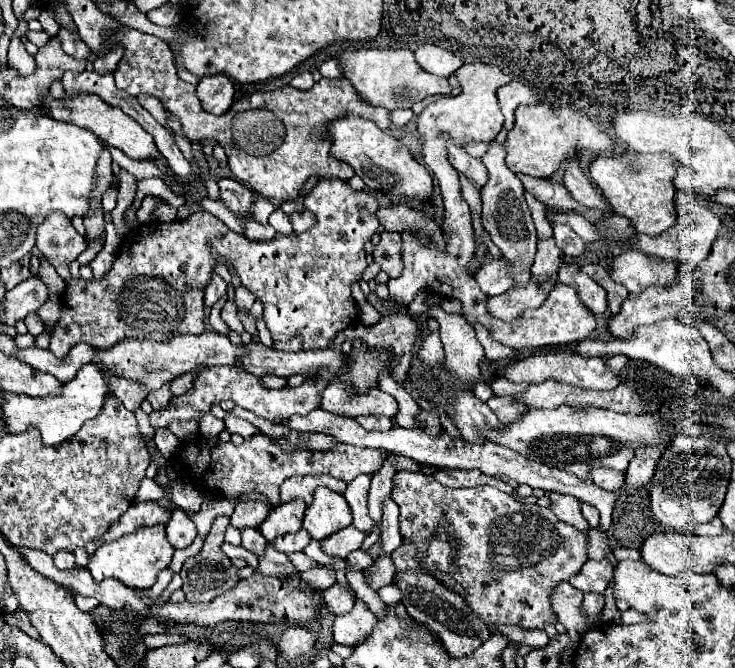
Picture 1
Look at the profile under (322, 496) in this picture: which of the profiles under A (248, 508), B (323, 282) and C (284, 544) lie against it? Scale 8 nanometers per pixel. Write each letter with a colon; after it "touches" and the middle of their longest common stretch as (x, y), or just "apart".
A: apart
B: apart
C: touches (308, 532)

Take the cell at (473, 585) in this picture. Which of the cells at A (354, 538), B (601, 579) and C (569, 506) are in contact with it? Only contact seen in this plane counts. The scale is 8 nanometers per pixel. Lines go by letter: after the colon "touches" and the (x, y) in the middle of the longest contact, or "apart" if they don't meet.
A: apart
B: touches (579, 570)
C: touches (565, 522)

